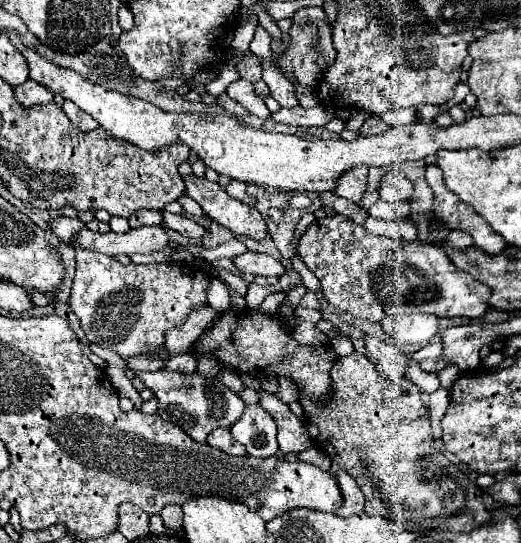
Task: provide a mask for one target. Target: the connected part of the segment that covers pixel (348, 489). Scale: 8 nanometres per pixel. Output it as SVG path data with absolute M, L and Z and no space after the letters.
M339 470L339 474L335 478L337 478L339 488L343 492L343 506L337 510L337 514L341 514L341 516L361 514L365 498L363 498L363 492L359 490L355 478L351 478L345 470Z

